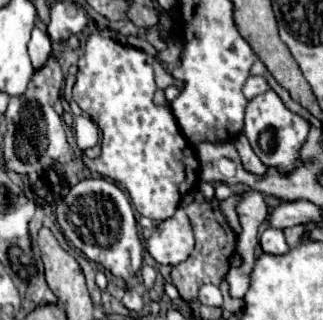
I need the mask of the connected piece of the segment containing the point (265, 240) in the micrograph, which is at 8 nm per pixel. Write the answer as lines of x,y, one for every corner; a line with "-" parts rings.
268,227
260,235
260,245
262,245
264,253
270,253
270,255
282,255
282,253
288,253
288,249
290,249
284,239
284,233
274,227

